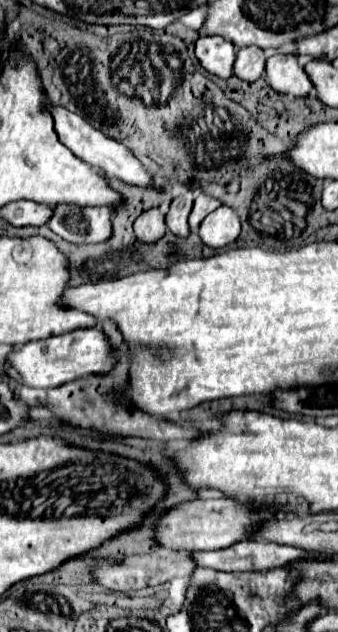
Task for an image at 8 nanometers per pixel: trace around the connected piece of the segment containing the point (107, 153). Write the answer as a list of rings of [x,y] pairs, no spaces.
[[[45,103],[45,109],[51,113],[53,117],[53,125],[55,125],[55,133],[59,137],[59,141],[69,147],[73,151],[73,155],[77,155],[81,161],[101,169],[107,175],[119,177],[121,181],[129,183],[129,185],[155,185],[153,177],[143,169],[143,165],[129,153],[129,149],[123,149],[123,145],[119,145],[117,141],[111,141],[109,137],[103,137],[103,133],[99,133],[95,127],[91,127],[83,117],[79,117],[77,113],[67,111],[65,107],[53,105],[53,103]]]

